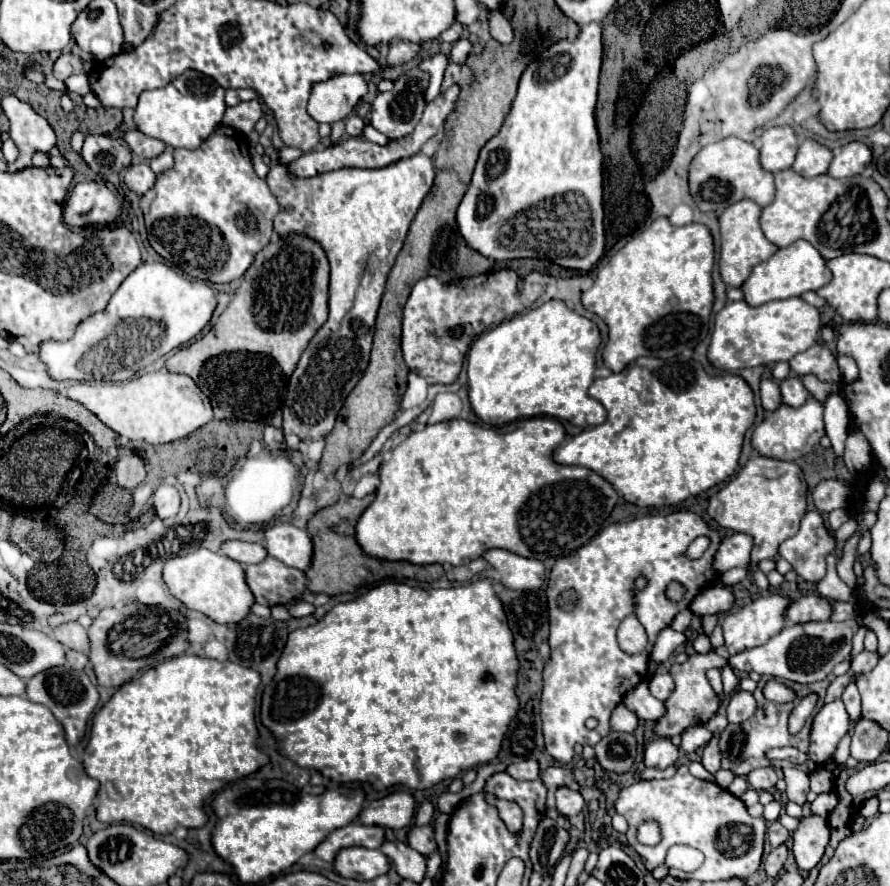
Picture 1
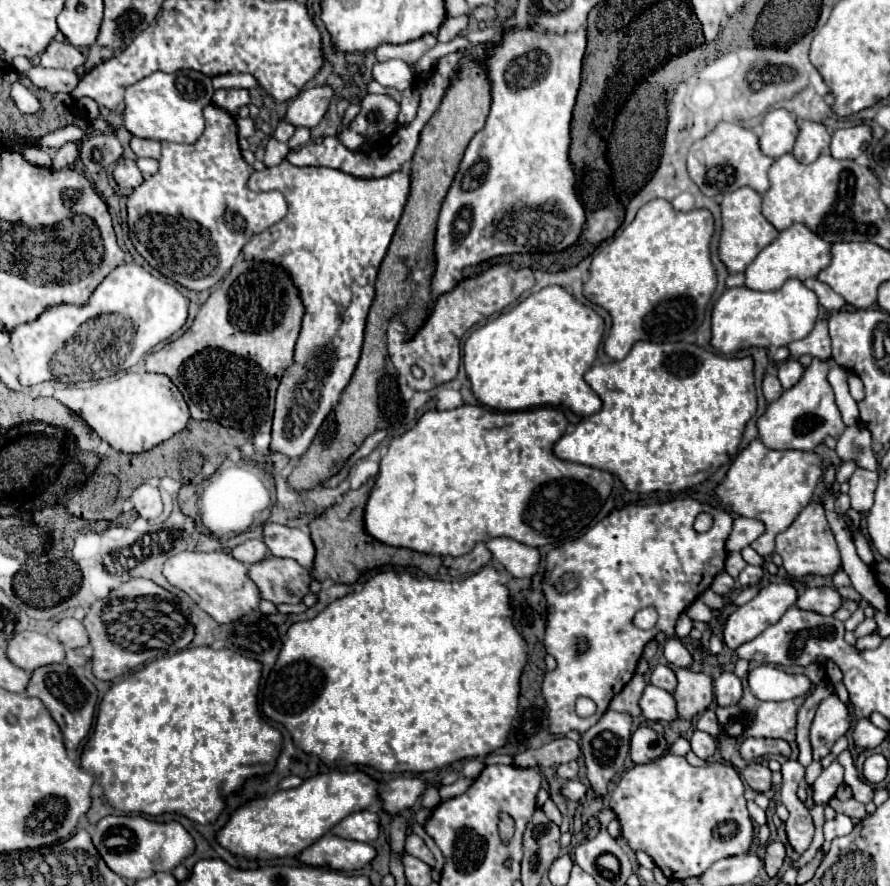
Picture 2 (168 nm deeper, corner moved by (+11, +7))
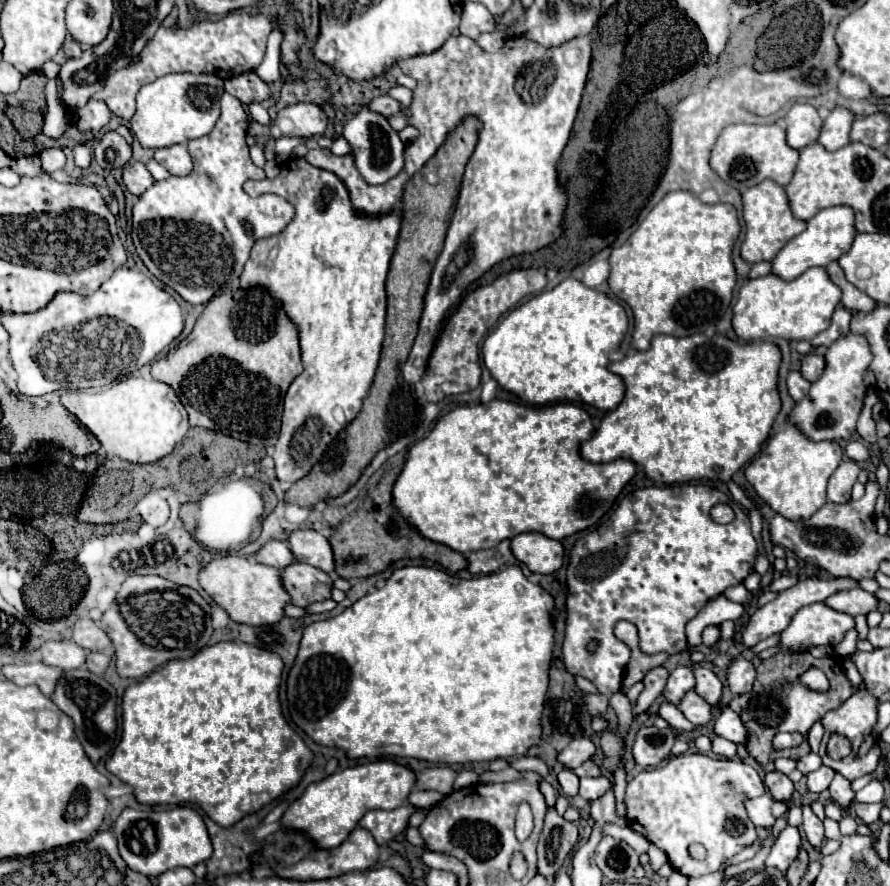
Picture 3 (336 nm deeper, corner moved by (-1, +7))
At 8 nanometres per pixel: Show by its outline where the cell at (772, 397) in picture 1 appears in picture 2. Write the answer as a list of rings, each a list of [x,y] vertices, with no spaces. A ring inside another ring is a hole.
[[[768,374],[764,378],[764,382],[762,382],[762,392],[764,392],[764,396],[766,396],[768,402],[774,402],[784,392],[784,388],[782,388],[782,384],[780,384],[780,380],[776,376]]]

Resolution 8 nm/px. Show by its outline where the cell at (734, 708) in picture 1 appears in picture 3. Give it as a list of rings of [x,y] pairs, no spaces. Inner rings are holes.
[[[744,658],[734,660],[728,668],[728,686],[730,686],[734,696],[750,692],[752,684],[754,684],[754,678],[756,678],[754,666]]]

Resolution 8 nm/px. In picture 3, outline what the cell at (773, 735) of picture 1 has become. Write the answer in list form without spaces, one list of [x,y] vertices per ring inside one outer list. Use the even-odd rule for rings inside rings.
[[[776,654],[768,660],[764,660],[758,668],[756,668],[756,682],[754,682],[754,688],[750,692],[750,702],[748,702],[748,694],[744,696],[736,696],[732,702],[730,702],[730,708],[734,712],[738,712],[738,716],[742,718],[742,724],[748,732],[748,740],[746,740],[746,750],[748,754],[760,764],[760,766],[766,766],[770,760],[778,758],[778,756],[790,756],[790,758],[802,758],[810,752],[810,746],[806,742],[802,742],[798,748],[792,748],[792,750],[784,750],[784,752],[774,752],[772,750],[772,736],[778,732],[776,728],[776,710],[778,714],[784,710],[784,722],[782,724],[782,732],[800,732],[804,738],[808,734],[808,730],[812,728],[812,724],[822,718],[828,710],[836,708],[840,702],[844,702],[846,698],[850,698],[856,688],[850,686],[844,670],[840,664],[836,664],[834,660],[830,658],[822,658],[816,662],[818,668],[822,668],[830,680],[830,690],[828,694],[824,696],[814,696],[818,692],[812,692],[808,688],[804,688],[800,682],[798,682],[798,676],[792,672],[792,654]]]

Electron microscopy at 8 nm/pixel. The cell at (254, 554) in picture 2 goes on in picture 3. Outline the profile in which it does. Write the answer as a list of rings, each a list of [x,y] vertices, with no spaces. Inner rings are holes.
[[[270,540],[266,542],[256,554],[254,554],[254,560],[260,562],[260,564],[266,564],[266,566],[274,566],[278,570],[286,568],[288,564],[294,562],[294,556],[288,548],[286,542],[280,542],[280,540]]]

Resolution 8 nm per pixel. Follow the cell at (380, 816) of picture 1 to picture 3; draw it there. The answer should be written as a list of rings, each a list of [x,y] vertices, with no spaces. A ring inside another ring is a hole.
[[[450,766],[442,768],[426,768],[416,776],[416,788],[418,790],[436,790],[440,794],[450,794],[454,790],[454,778],[456,772]]]

